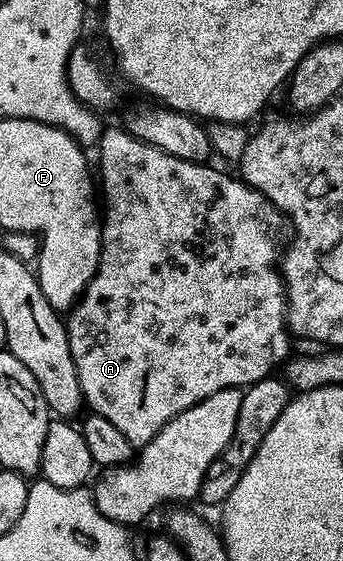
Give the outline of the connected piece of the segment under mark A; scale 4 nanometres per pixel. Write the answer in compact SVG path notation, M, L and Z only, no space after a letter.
M128 128L107 129L100 134L101 142L97 145L97 157L101 160L99 185L106 189L101 258L96 275L68 314L67 328L71 357L78 372L84 404L92 412L115 423L115 427L127 435L134 447L140 447L155 439L155 435L159 435L171 418L178 417L183 411L195 407L195 403L215 395L215 391L253 385L264 377L274 376L278 372L277 368L280 370L289 361L291 334L287 324L285 282L279 268L279 249L277 253L277 232L281 229L281 221L283 225L283 217L260 191L246 185L240 176L228 177L223 170L212 169L209 163L175 159L175 155L167 155L167 151L151 147L151 143L143 143L143 139L131 135Z

